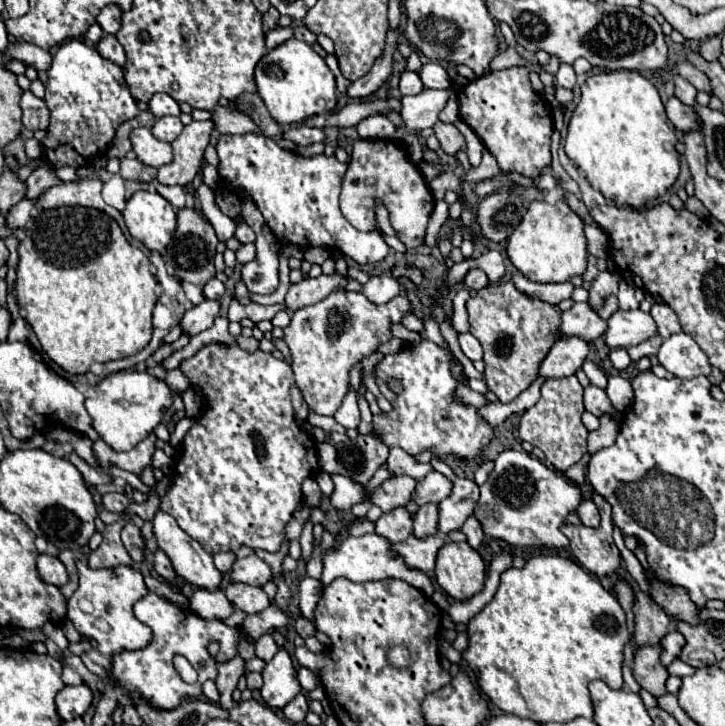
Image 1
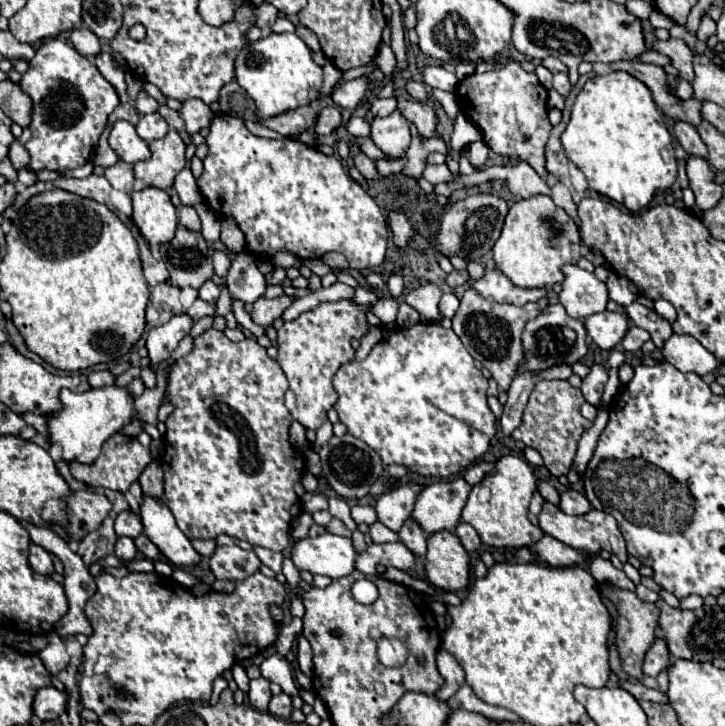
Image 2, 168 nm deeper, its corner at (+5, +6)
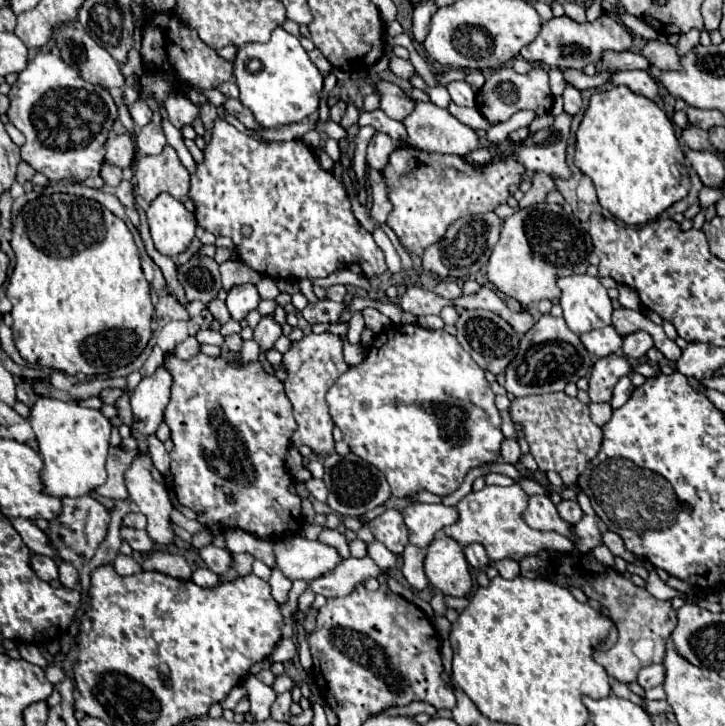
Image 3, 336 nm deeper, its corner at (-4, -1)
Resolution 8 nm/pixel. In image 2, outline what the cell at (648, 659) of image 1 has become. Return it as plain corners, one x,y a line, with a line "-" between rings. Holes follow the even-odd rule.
601,586
601,592
617,606
619,610
619,622
617,622
617,646
619,646
619,652
621,652
621,664
623,664
623,670
641,680
643,678
643,658
645,658
645,652
649,650
649,646
653,644
655,640
655,626
657,626
657,620
659,620
659,610
655,604
649,604
649,602
643,602
637,598
635,592
631,590
621,590
621,588
611,588
611,586

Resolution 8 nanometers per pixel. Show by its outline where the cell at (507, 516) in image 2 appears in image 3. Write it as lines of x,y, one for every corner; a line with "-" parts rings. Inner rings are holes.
518,483
512,487
486,485
480,491
470,491
456,505
458,521
454,525
444,527
444,533
448,537
452,537
456,543
460,543
462,547
472,545
472,543
484,545
484,549
492,561
502,561
502,559
520,561
528,555
536,555
540,549
548,549
548,551
554,549
560,553
570,553
574,549
572,539
568,539
560,533
536,531
522,521
522,511
526,509
526,499
528,499
528,495
522,491
522,487

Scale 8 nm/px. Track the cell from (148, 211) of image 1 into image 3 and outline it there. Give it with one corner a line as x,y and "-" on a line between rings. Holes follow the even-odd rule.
160,193
146,211
150,235
162,255
176,257
186,251
196,233
196,217
182,201
168,193

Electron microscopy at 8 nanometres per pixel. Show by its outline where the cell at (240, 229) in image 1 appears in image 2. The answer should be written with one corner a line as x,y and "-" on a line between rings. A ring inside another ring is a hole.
231,216
221,218
221,242
233,252
241,252
245,248
243,232
239,230
235,218
231,218

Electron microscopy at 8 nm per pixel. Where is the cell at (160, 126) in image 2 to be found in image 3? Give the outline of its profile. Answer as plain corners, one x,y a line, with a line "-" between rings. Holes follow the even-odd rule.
148,123
136,135
136,147
144,155
158,155
158,153
162,153
164,145
166,145
166,137
164,137
160,125
156,125
156,123

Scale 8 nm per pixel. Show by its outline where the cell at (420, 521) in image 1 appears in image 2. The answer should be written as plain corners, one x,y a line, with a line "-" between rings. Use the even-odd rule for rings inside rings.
409,518
403,528
399,530
399,540
409,546
419,558
425,556
425,548
427,548
427,536
423,534
423,528
419,526
419,522
415,522
415,518

